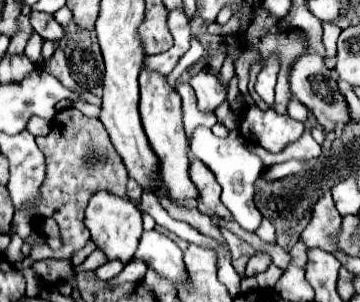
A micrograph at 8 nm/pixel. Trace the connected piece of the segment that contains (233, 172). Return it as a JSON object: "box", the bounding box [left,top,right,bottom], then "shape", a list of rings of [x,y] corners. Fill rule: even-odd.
{"box":[190,127,264,231],"shape":[[[196,127],[194,129],[194,133],[190,135],[190,151],[196,159],[200,159],[204,165],[208,165],[210,171],[216,175],[216,179],[222,187],[222,203],[232,213],[234,221],[246,231],[256,231],[260,227],[260,221],[262,221],[262,215],[254,205],[254,181],[264,171],[260,157],[250,153],[244,147],[238,131],[232,131],[226,139],[220,139],[208,127]]]}

